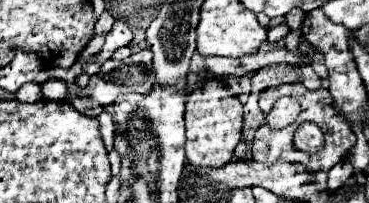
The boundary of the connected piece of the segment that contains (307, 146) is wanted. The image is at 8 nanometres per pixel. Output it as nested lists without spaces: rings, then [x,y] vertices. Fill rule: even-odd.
[[[306,121],[302,123],[294,133],[294,149],[306,151],[308,155],[314,155],[324,145],[324,133],[318,129],[318,125]]]

